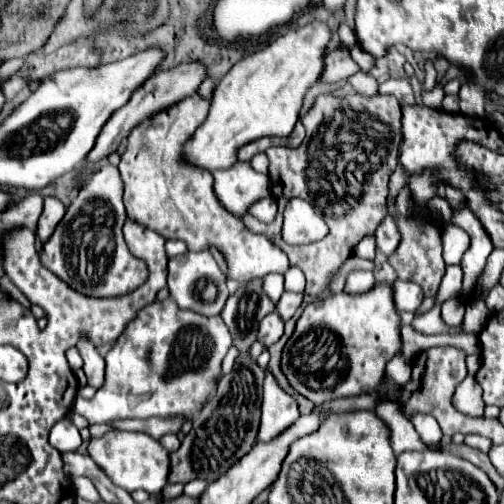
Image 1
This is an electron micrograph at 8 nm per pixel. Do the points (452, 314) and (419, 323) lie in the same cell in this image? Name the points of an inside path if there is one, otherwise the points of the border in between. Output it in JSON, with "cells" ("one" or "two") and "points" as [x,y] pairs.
{"cells":"two","points":[[441,305],[441,315],[443,321],[447,325],[459,326],[462,323]]}

